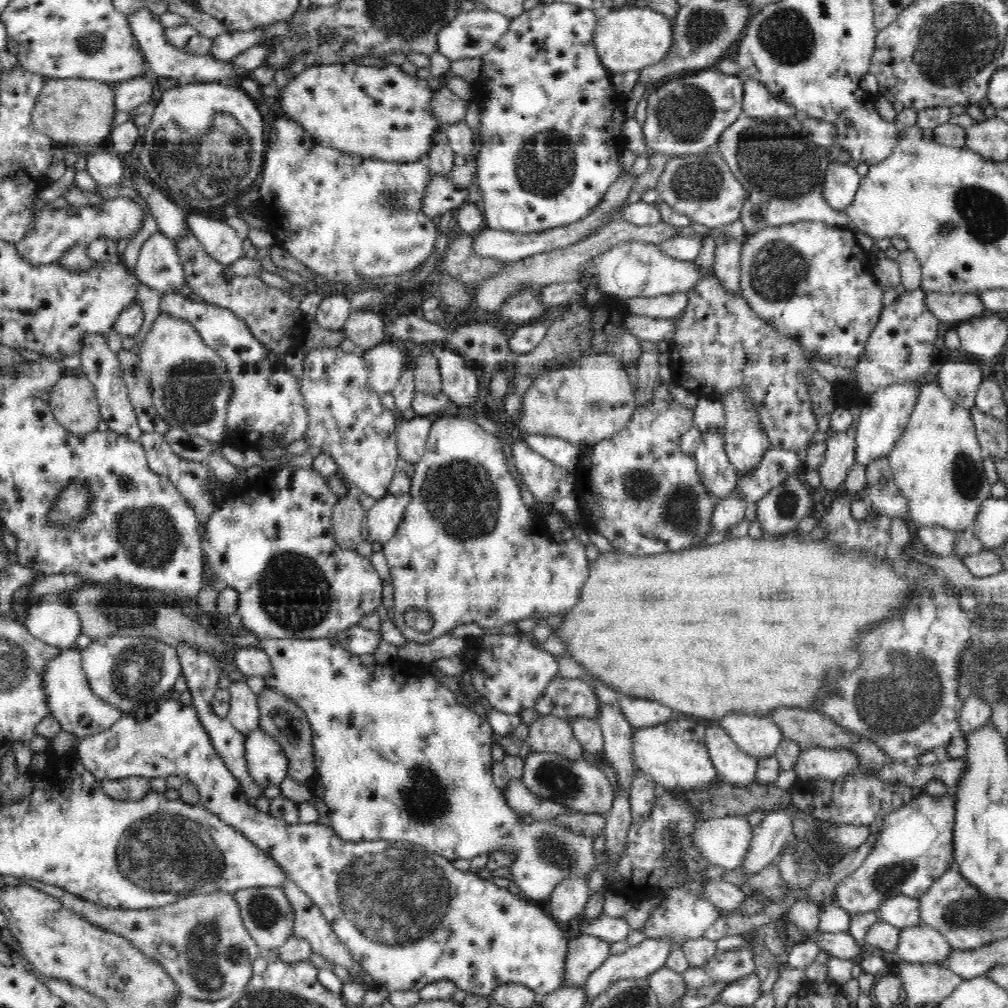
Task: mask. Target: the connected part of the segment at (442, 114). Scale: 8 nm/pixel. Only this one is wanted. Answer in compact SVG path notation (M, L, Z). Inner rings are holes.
M445 86L433 92L432 100L430 100L431 113L442 123L442 126L465 121L466 111L470 104L453 94Z

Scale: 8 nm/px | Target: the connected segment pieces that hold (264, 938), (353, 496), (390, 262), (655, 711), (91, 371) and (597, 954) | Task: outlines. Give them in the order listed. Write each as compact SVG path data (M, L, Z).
M280 887L243 888L234 891L233 895L239 904L244 928L247 929L248 934L252 936L260 948L275 950L287 939L288 935L294 933L294 909Z
M350 488L350 492L340 498L332 509L334 539L343 550L356 550L362 539L362 519L364 511L358 500L358 492Z
M279 116L268 138L268 142L263 169L257 183L257 190L260 192L260 207L259 211L262 218L270 225L270 231L275 238L274 244L284 248L285 251L291 252L292 256L296 257L300 263L304 264L314 274L320 278L320 281L327 282L332 285L334 289L340 288L342 285L352 287L355 291L366 289L367 286L362 283L363 278L378 278L378 276L390 276L392 274L400 275L418 268L432 250L434 250L434 242L436 242L436 235L439 228L434 224L431 218L428 218L421 209L424 208L424 196L426 196L426 186L429 181L428 165L420 159L416 162L388 162L378 159L365 159L361 156L348 154L332 147L325 147L321 144L316 144L316 139L312 137L300 124Z
M622 694L618 699L622 714L633 727L653 727L678 716L674 709L656 700Z
M85 335L79 357L82 363L82 372L86 374L96 393L98 405L100 405L101 419L112 430L128 439L138 441L143 431L138 424L136 413L129 401L128 391L121 374L120 361L117 355L110 350L107 340L102 336Z
M580 934L569 940L564 962L564 983L584 986L590 973L610 956L610 943L596 936Z

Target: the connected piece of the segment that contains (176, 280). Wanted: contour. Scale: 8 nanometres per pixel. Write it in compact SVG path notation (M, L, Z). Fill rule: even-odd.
M160 230L143 243L135 268L131 271L138 280L156 289L162 296L177 293L186 283L176 245Z

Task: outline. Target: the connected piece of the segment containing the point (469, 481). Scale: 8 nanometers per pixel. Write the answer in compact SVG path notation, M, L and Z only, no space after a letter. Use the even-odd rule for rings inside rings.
M457 415L453 417L440 417L432 423L424 454L414 463L415 471L411 477L411 487L409 495L411 501L406 507L402 520L399 522L396 534L392 540L383 544L383 552L388 562L388 569L392 576L392 586L394 587L394 616L392 623L400 630L408 641L416 641L426 644L447 632L450 632L456 626L462 624L478 624L485 628L501 627L508 622L518 622L532 617L545 617L546 615L557 616L559 613L572 609L579 600L580 590L584 587L589 576L588 558L586 550L575 538L566 539L564 543L555 542L551 533L547 531L544 524L539 524L531 520L530 510L526 507L526 502L522 499L520 486L512 477L504 452L502 443L496 435L485 431L477 419L461 418ZM409 610L424 610L433 617L433 626L428 631L418 631L410 628L404 621L404 614Z

